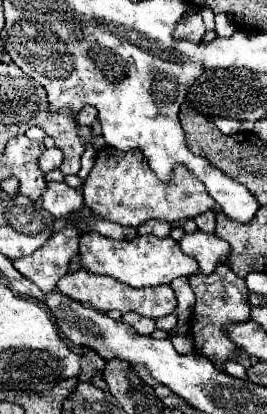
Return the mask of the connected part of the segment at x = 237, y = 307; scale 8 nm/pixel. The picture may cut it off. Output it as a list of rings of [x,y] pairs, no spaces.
[[[218,264],[212,274],[194,274],[188,278],[190,288],[194,290],[196,304],[192,310],[192,332],[194,332],[194,346],[196,352],[210,358],[220,370],[226,360],[232,360],[232,354],[238,352],[234,344],[230,344],[226,332],[222,328],[230,326],[232,322],[244,322],[250,318],[250,306],[248,306],[248,288],[244,284],[244,278],[236,276],[226,264]]]

